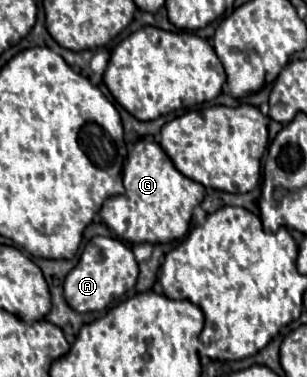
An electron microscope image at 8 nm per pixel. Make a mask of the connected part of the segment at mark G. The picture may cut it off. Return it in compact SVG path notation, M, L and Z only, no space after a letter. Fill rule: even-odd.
M141 139L131 149L123 169L125 193L109 197L99 215L105 225L129 243L169 243L189 231L193 209L203 201L205 189L175 169L157 141Z

